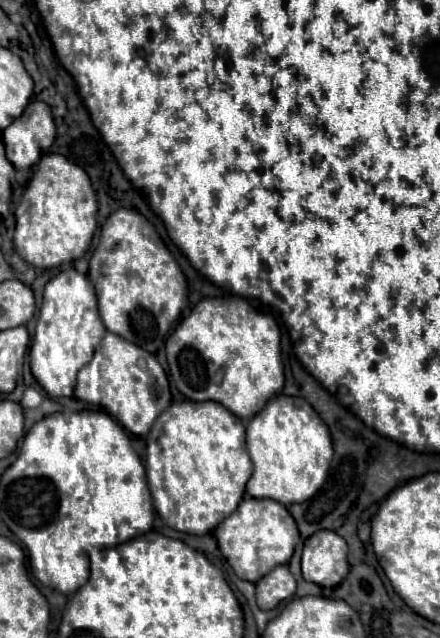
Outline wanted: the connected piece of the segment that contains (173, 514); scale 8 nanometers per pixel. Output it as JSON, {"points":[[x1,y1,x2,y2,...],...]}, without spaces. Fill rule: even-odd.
{"points":[[181,401,157,417,147,435,145,475,155,511,175,531,205,535,237,509,253,463,245,447,245,425,215,401]]}

